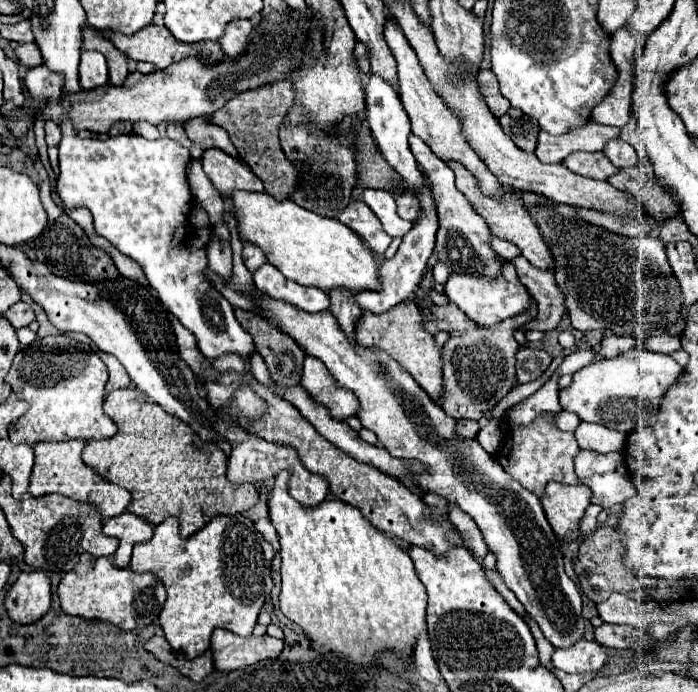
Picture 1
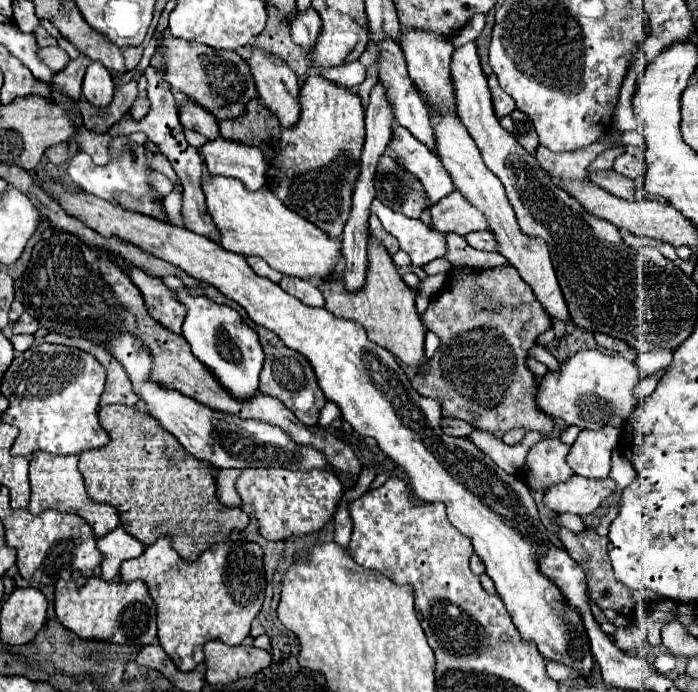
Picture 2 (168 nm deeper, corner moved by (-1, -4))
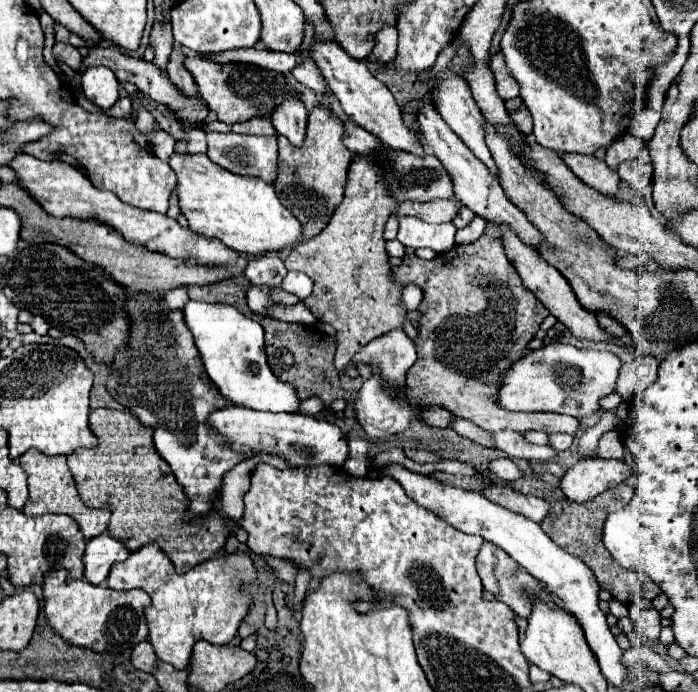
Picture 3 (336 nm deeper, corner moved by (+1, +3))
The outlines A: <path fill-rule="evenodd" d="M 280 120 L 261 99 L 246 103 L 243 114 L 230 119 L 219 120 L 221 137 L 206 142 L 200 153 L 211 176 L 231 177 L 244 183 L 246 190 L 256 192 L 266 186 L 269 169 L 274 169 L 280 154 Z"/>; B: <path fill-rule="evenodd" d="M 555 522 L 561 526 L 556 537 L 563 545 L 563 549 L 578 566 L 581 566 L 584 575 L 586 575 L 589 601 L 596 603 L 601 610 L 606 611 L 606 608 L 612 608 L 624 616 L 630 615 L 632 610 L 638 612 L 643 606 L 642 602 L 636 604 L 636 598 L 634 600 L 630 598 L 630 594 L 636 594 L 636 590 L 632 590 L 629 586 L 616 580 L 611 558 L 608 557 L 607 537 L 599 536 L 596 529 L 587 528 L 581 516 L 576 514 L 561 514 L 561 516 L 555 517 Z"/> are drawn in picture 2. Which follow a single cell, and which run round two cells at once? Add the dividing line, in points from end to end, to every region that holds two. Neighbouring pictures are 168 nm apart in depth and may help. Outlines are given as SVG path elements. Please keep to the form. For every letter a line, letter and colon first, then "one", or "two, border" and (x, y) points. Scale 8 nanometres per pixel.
A: two, border (220, 137), (246, 145), (254, 145), (261, 153), (268, 169)
B: two, border (561, 527), (563, 526), (574, 533), (587, 528)

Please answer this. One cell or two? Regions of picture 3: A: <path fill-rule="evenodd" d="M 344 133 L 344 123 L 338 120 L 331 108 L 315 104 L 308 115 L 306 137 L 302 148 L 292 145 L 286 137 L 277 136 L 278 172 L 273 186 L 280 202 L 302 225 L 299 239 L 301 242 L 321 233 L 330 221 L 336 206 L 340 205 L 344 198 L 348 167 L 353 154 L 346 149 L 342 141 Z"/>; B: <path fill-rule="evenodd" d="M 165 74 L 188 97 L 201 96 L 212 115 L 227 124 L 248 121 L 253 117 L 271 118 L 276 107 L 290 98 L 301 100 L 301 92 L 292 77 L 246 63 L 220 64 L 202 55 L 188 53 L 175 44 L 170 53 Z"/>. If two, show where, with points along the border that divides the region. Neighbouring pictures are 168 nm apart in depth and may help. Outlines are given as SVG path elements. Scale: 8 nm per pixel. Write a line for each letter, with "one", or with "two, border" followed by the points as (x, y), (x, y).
A: one
B: two, border (188, 53), (183, 64), (193, 76), (199, 95)

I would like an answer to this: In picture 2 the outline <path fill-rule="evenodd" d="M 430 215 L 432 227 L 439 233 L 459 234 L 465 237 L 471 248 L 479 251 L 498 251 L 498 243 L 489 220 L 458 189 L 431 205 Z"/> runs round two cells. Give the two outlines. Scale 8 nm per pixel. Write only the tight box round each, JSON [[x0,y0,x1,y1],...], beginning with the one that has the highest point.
[[430,189,493,237],[466,232,498,253]]

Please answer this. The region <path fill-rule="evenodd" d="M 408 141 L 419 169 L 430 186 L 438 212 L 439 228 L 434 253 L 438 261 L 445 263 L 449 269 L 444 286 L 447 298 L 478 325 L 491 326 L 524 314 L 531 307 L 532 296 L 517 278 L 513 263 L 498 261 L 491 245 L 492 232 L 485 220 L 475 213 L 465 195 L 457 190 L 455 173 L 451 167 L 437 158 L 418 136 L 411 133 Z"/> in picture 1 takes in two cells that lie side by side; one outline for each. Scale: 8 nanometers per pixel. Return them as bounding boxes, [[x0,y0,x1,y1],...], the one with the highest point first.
[[408,133,502,279],[444,261,532,325]]

